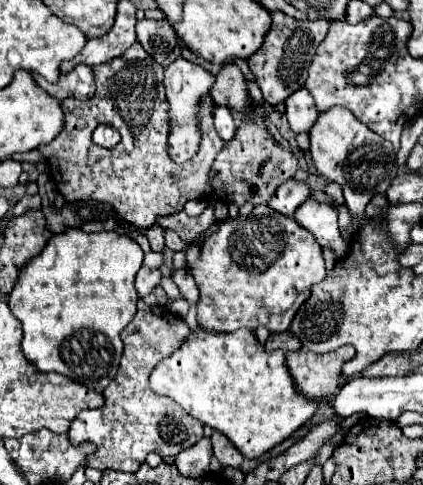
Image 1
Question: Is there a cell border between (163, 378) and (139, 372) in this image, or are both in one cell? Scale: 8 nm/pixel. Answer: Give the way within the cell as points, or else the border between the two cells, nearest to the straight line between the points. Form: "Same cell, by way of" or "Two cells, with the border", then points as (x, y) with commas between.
Two cells, with the border (174, 353), (169, 358), (163, 359), (155, 367), (150, 376), (150, 388), (155, 395), (172, 399), (177, 403)

